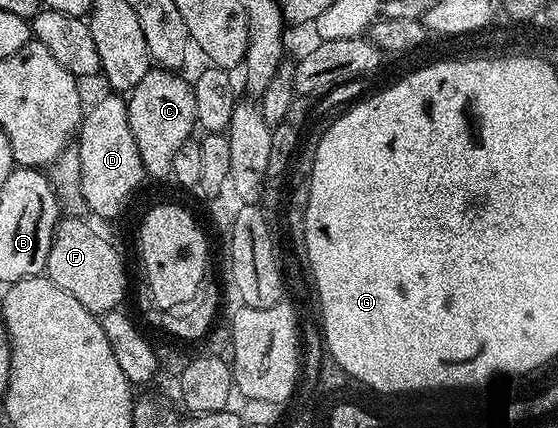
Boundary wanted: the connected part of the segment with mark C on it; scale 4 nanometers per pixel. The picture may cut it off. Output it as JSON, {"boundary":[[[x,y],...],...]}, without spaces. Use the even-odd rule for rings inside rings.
{"boundary":[[[152,67],[126,98],[129,131],[133,131],[143,172],[148,178],[170,178],[173,155],[177,155],[177,151],[186,141],[192,140],[194,133],[191,132],[196,132],[197,129],[197,103],[191,90],[192,82],[179,76],[183,75],[169,69]]]}

